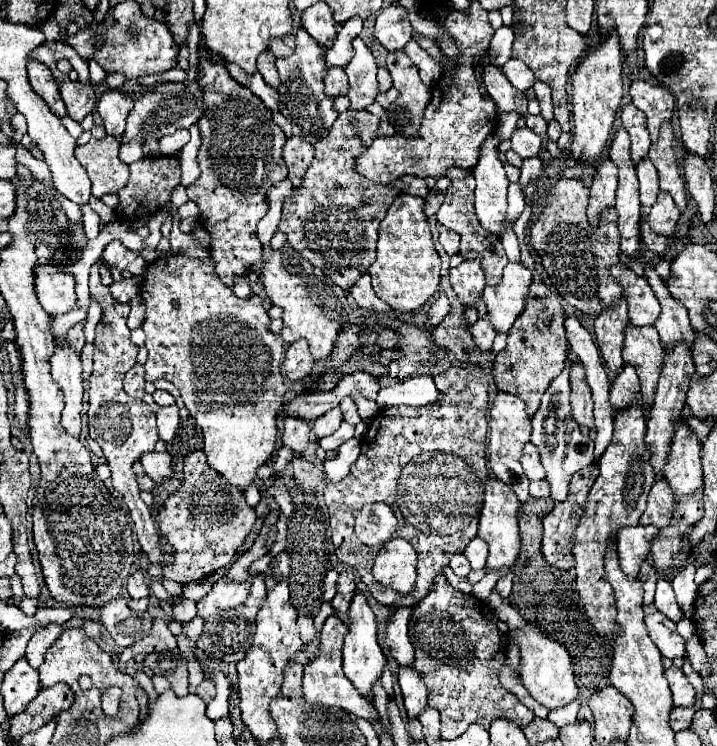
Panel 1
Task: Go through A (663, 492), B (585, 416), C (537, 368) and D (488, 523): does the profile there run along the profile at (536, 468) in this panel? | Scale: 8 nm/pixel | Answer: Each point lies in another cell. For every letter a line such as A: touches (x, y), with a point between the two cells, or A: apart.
A: apart
B: apart
C: apart
D: apart

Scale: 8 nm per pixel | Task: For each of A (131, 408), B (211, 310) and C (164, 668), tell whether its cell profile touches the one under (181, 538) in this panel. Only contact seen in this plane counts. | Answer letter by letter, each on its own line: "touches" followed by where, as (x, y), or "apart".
A: touches (158, 526)
B: touches (218, 473)
C: apart

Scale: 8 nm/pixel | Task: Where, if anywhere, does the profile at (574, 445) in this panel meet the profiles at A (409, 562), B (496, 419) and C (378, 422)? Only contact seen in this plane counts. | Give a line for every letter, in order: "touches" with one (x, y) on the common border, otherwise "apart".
A: apart
B: touches (531, 429)
C: apart

